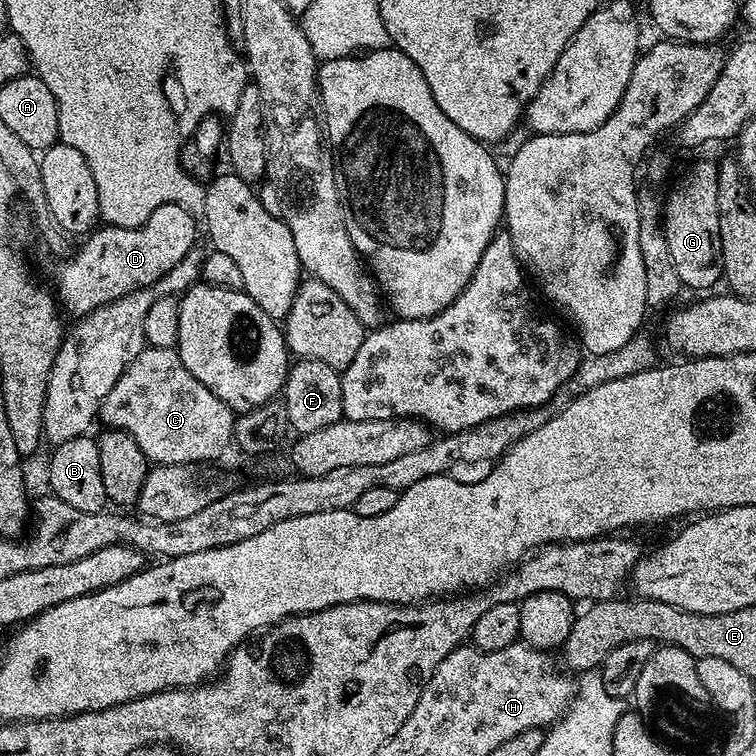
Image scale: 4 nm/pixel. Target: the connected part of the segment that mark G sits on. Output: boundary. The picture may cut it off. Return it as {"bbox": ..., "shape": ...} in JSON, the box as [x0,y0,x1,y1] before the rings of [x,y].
{"bbox":[662,160,724,290],"shape":[[[700,160],[676,185],[672,188],[672,193],[668,196],[668,201],[665,199],[662,204],[662,219],[664,222],[664,233],[666,234],[666,243],[670,245],[670,258],[674,258],[674,270],[678,270],[678,278],[681,285],[685,289],[688,288],[708,288],[704,290],[712,290],[716,283],[721,283],[724,267],[720,261],[720,211],[718,210],[718,174],[719,167],[715,163],[711,164],[708,160]]]}

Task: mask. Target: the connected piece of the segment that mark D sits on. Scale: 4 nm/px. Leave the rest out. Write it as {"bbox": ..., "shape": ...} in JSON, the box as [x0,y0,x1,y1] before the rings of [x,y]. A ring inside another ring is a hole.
{"bbox":[54,203,198,318],"shape":[[[164,203],[150,214],[150,218],[141,227],[126,228],[103,225],[95,229],[85,239],[87,241],[82,248],[67,257],[58,270],[54,288],[63,311],[70,312],[74,318],[79,318],[94,311],[98,306],[109,304],[136,289],[152,285],[158,278],[169,272],[174,265],[177,265],[188,252],[193,251],[196,224],[198,224],[198,220],[192,215],[192,212],[176,203]]]}

